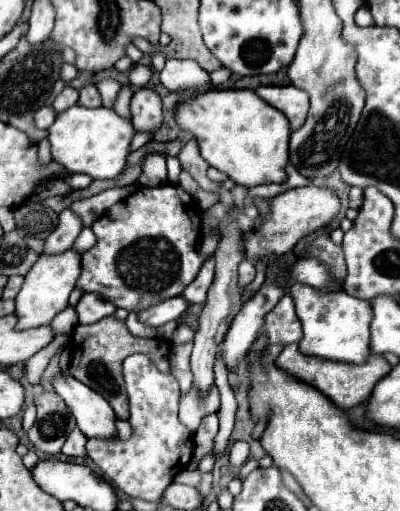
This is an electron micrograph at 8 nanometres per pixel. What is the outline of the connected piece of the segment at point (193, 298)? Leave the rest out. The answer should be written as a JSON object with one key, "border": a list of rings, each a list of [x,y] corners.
{"border":[[[208,260],[204,262],[202,270],[198,272],[196,280],[186,286],[186,290],[182,292],[182,298],[190,304],[190,306],[200,306],[206,302],[206,292],[212,284],[212,278],[214,278],[214,260]]]}

